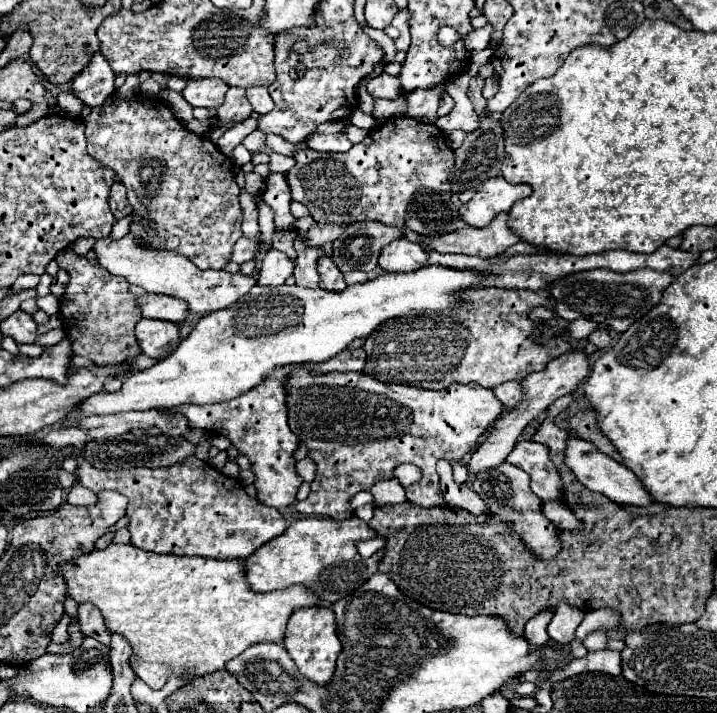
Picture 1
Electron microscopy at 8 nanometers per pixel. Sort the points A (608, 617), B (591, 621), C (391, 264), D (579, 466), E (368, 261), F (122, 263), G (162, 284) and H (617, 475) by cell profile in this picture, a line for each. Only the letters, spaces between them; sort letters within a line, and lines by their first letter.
A B
C
D H
E
F G

